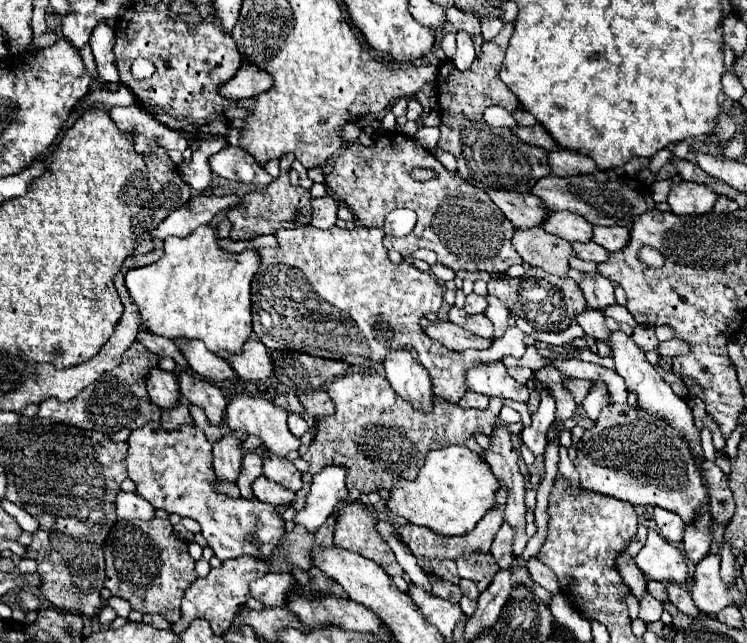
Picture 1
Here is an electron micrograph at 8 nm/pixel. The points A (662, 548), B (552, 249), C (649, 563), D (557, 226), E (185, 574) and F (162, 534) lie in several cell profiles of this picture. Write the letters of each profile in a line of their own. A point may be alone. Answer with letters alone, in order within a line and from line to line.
A C
B
D
E F

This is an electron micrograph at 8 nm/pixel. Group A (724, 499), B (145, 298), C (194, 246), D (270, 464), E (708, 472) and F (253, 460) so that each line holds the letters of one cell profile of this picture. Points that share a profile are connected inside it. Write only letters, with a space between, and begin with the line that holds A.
A E
B C
D
F

